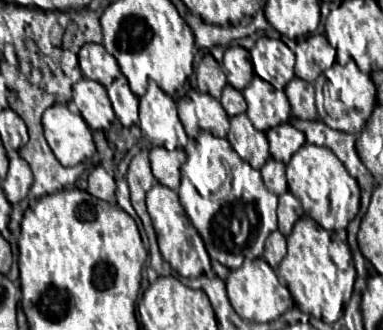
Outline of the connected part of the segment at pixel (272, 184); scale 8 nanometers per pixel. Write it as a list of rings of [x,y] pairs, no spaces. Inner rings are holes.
[[[267,159],[267,163],[261,167],[261,175],[265,181],[265,187],[273,191],[275,195],[287,193],[287,179],[285,179],[285,163],[277,159]]]

